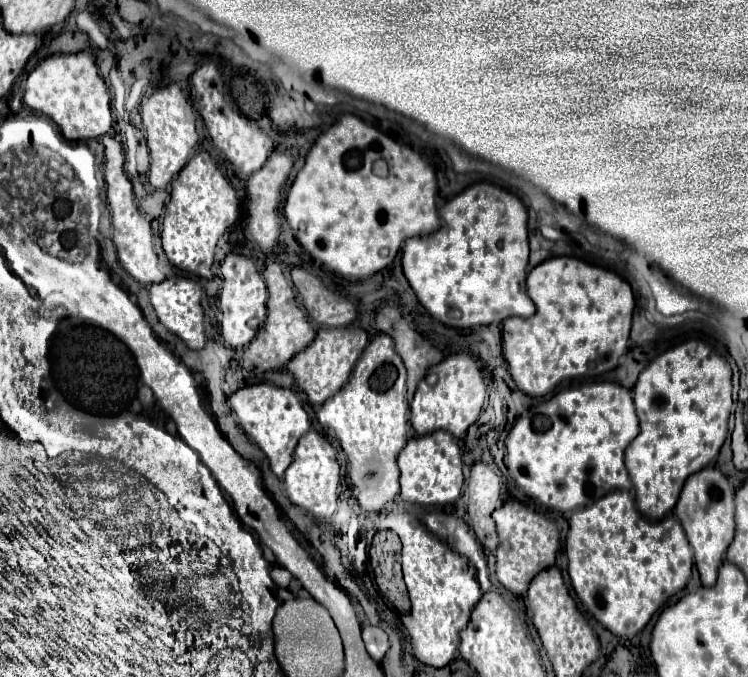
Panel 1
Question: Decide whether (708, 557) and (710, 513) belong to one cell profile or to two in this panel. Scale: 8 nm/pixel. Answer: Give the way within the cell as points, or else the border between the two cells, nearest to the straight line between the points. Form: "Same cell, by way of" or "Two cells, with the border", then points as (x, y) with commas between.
Same cell, by way of (717, 540)

